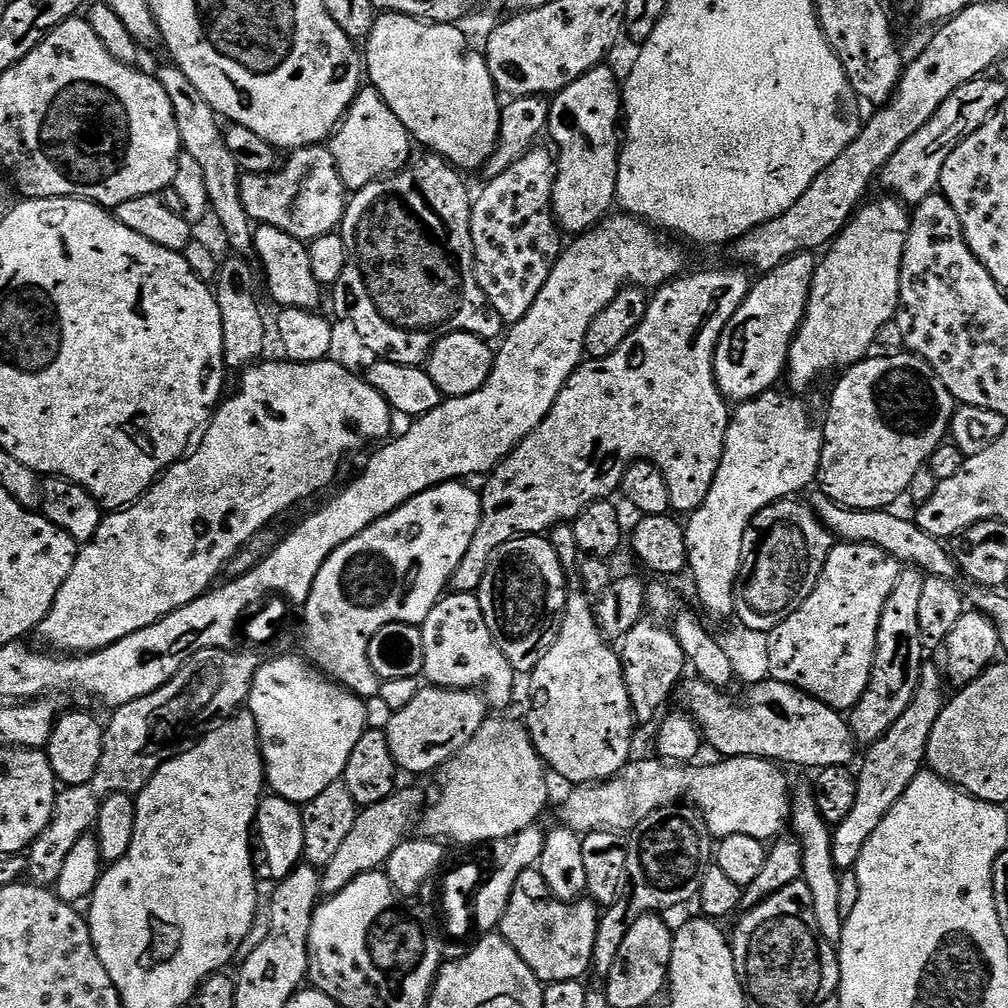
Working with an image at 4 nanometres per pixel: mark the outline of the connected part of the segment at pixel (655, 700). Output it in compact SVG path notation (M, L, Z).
M641 618L629 632L623 636L619 645L620 661L626 678L626 690L630 694L632 711L637 721L657 719L656 711L673 697L681 683L680 664L682 655L671 627L662 625L652 618Z

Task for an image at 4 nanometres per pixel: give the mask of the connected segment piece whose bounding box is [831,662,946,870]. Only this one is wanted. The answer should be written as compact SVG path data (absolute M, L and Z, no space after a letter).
M932 662L925 663L920 671L920 681L914 690L914 698L910 698L910 706L906 706L902 718L878 738L878 742L867 745L864 761L860 764L860 772L855 773L856 797L854 810L840 824L831 829L832 854L837 869L855 869L858 858L874 830L882 822L882 818L902 798L902 794L910 786L913 778L921 775L926 764L930 734L934 730L934 722L938 722L938 714L942 714L946 703L946 677L939 667Z

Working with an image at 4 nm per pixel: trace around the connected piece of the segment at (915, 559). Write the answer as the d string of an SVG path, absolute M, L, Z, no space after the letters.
M819 490L813 491L810 507L815 512L820 523L832 533L837 541L845 544L869 544L886 550L901 565L919 568L928 576L941 576L947 580L957 575L956 561L949 549L941 541L935 540L926 530L916 524L915 519L903 520L895 516L892 510L858 510L857 508L844 508L836 504L830 497Z

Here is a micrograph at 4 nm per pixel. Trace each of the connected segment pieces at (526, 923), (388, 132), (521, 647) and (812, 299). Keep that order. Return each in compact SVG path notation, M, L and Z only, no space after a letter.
M528 868L518 874L518 882L514 882L498 932L545 985L583 981L592 966L594 938L598 934L600 917L601 913L591 899L569 902L554 898L542 874L536 868Z
M371 86L361 87L352 99L339 128L330 137L330 147L338 174L348 190L364 188L370 182L399 172L414 156L412 135L402 122L398 122L398 114L386 106L384 99Z
M543 535L517 536L506 542L488 559L488 569L478 589L482 614L486 614L486 626L490 626L490 634L494 642L498 642L498 650L506 654L506 662L517 674L530 674L538 666L538 662L550 650L560 630L560 622L564 618L564 607L568 601L570 585L566 570L560 565L558 554L554 554L551 539Z
M869 199L836 237L830 248L832 253L817 263L812 289L808 292L804 320L788 351L786 380L796 388L808 388L826 372L832 372L835 368L847 370L859 360L865 359L873 351L872 343L875 342L880 328L893 323L896 310L900 306L900 267L908 237L910 212L899 199L887 199Z

